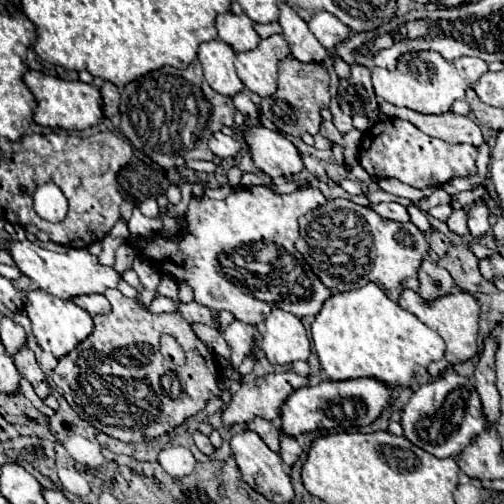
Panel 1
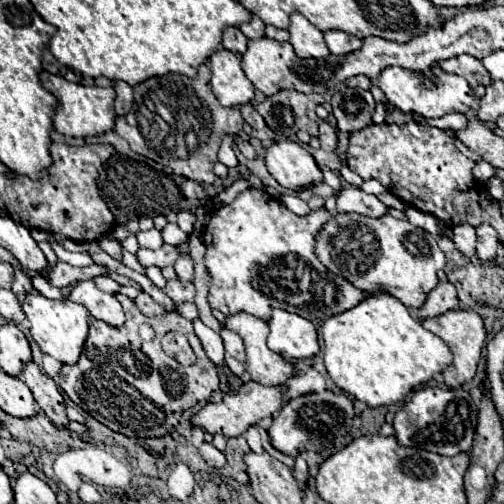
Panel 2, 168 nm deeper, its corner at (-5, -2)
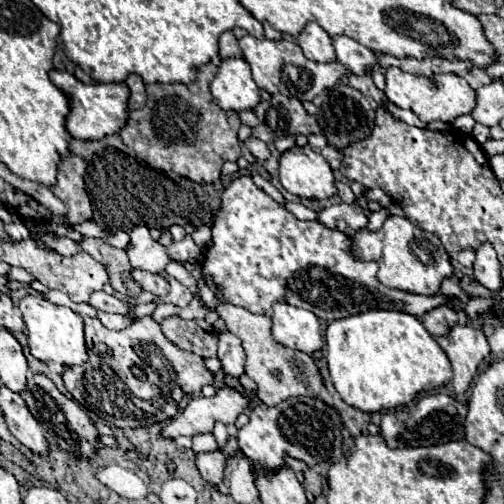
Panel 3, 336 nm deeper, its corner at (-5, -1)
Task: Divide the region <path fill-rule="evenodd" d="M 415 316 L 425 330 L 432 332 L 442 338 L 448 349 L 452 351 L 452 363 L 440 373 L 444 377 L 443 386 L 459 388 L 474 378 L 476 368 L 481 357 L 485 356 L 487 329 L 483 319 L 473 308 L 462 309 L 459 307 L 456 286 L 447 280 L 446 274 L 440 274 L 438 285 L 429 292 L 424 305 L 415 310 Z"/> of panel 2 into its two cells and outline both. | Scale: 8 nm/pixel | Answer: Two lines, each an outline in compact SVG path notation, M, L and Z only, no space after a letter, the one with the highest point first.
M440 274L438 285L429 292L424 305L415 310L418 319L440 316L449 310L456 310L459 307L456 286L447 280L446 274Z
M458 307L456 310L444 312L440 316L422 318L418 319L418 321L420 321L421 326L425 330L442 338L448 344L448 349L452 351L453 359L450 367L445 368L440 373L440 378L444 377L444 382L442 382L443 386L459 388L466 382L468 383L472 380L476 374L478 362L480 362L481 357L485 356L487 345L487 329L479 313L475 312L473 308L462 309L462 307Z

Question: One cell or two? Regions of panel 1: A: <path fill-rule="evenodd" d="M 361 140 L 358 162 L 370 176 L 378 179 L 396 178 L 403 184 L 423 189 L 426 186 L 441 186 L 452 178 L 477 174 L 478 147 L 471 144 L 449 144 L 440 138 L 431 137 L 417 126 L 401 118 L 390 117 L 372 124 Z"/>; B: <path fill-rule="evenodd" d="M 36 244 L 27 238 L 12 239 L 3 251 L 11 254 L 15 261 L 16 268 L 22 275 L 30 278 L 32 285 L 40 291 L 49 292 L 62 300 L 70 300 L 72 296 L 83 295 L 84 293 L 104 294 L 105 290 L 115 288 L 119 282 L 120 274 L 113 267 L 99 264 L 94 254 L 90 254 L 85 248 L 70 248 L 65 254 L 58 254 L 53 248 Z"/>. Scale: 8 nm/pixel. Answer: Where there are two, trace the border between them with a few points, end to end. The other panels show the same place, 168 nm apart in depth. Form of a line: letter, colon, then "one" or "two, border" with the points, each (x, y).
A: one
B: one

